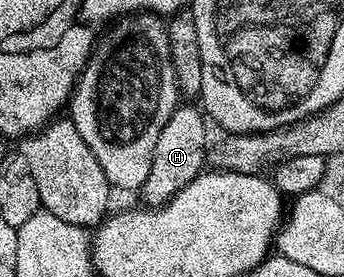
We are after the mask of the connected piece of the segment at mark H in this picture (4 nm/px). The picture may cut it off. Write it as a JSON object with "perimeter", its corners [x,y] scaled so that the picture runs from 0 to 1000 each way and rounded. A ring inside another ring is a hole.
{"perimeter":[[[526,375],[483,430],[483,458],[471,458],[471,487],[459,487],[459,516],[448,516],[448,574],[436,588],[436,632],[424,632],[424,661],[413,686],[416,736],[430,747],[465,747],[494,722],[529,675],[555,661],[578,625],[596,621],[596,549],[610,523],[605,480],[593,469],[599,422],[567,394],[567,375]]]}

